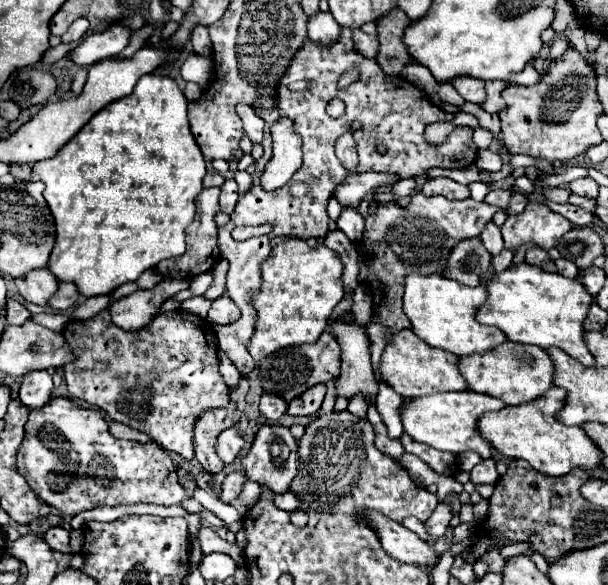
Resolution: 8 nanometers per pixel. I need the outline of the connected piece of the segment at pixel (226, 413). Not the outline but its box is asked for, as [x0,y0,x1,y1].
[195,378,249,474]

